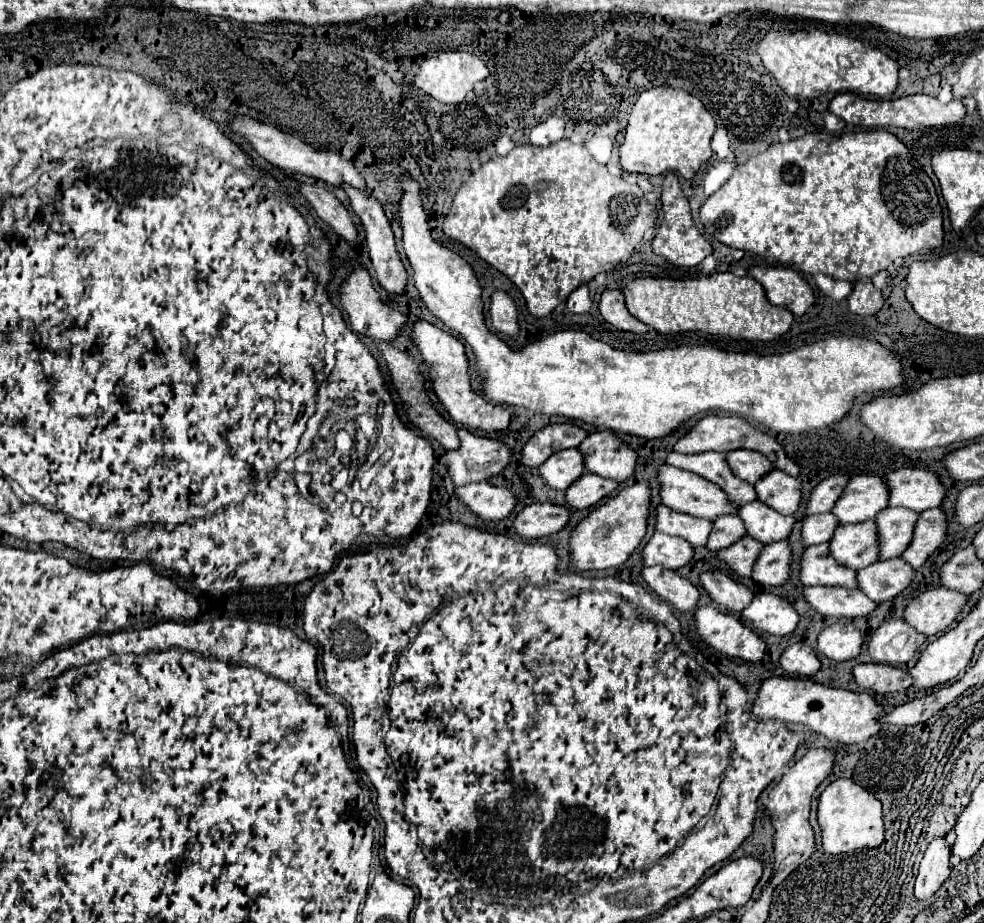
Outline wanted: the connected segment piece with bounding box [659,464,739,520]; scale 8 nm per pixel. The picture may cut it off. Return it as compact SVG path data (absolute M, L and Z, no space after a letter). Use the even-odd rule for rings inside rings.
M665 464L659 470L659 482L661 482L661 500L663 500L663 504L673 508L675 512L715 520L717 516L737 514L737 510L739 510L739 506L733 504L725 496L725 492L721 492L721 488L717 488L717 484L713 484L713 482L709 482L709 480L697 476L697 474L691 474L691 472L685 472L685 470L679 470L679 468L673 468L673 466Z

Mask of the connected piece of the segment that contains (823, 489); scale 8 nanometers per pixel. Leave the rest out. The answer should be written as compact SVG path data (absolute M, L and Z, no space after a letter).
M843 474L829 476L823 482L819 482L817 488L813 488L813 492L811 492L807 514L831 512L833 504L841 498L841 492L845 490L847 482L849 482L849 476L843 476Z

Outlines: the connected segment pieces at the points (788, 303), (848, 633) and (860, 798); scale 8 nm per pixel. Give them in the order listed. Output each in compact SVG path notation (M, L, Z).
M755 266L749 270L749 276L763 284L771 304L787 308L795 316L803 316L809 310L809 306L815 302L811 286L793 268Z
M841 622L827 626L817 638L817 648L835 662L857 658L861 652L861 644L863 644L861 632L853 624Z
M839 778L821 792L817 818L823 830L823 848L833 856L859 848L877 848L885 838L881 802L853 780Z

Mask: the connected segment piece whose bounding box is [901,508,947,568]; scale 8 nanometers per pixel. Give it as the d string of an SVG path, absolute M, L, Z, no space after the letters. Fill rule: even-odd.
M931 508L919 514L917 528L913 534L913 544L901 556L913 568L923 566L929 556L945 542L947 538L947 516L941 508Z

